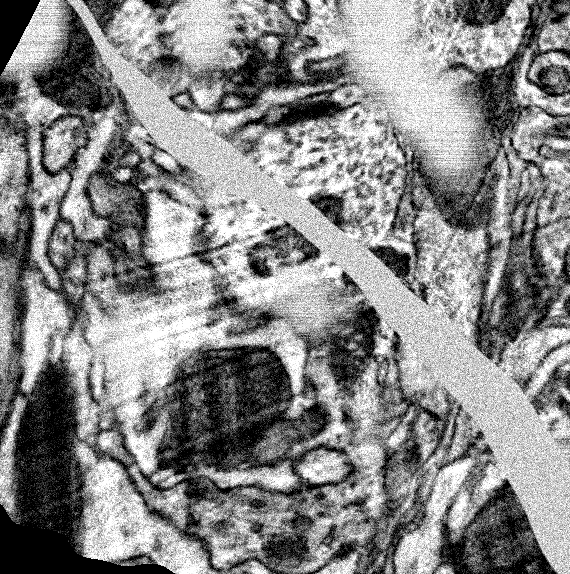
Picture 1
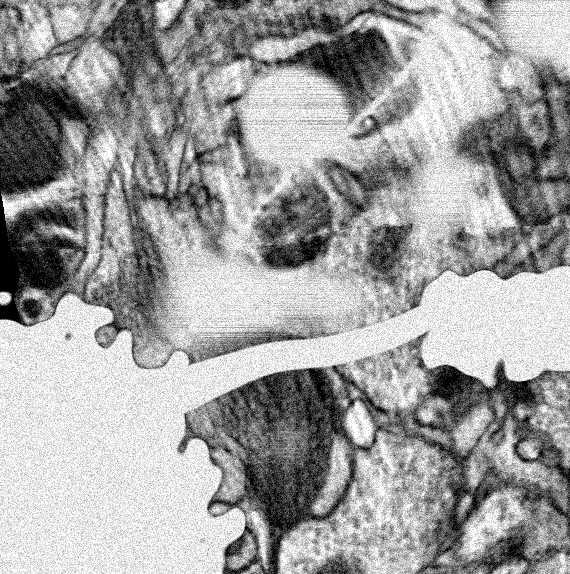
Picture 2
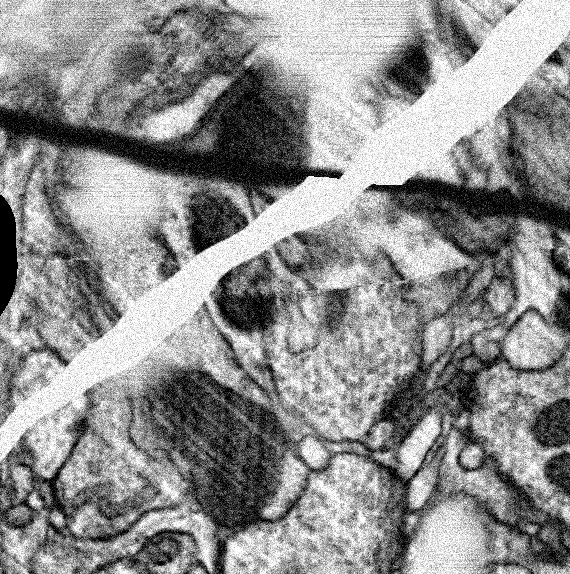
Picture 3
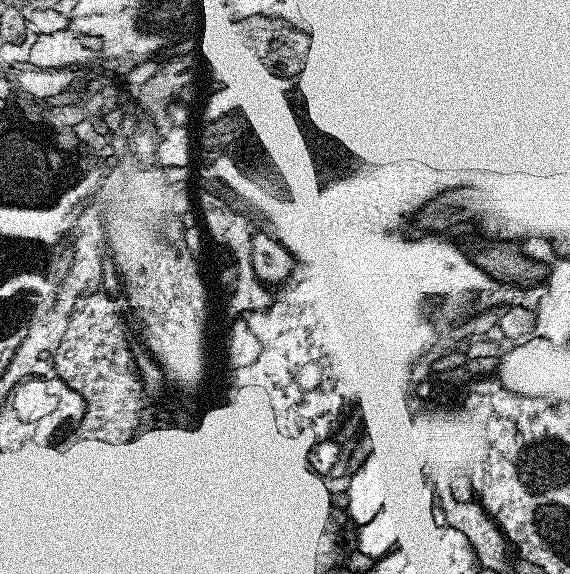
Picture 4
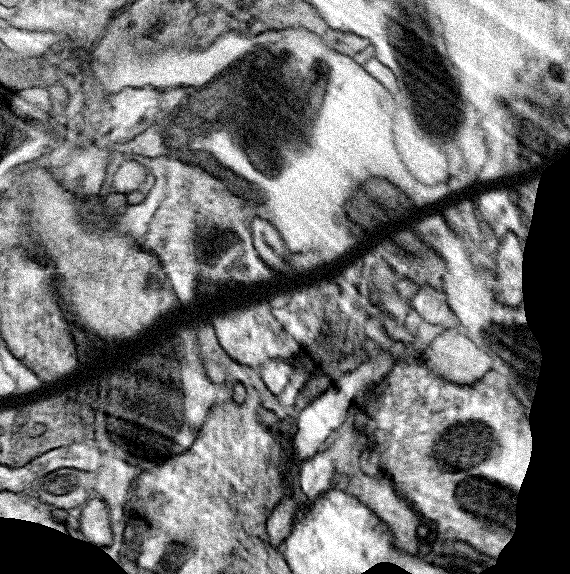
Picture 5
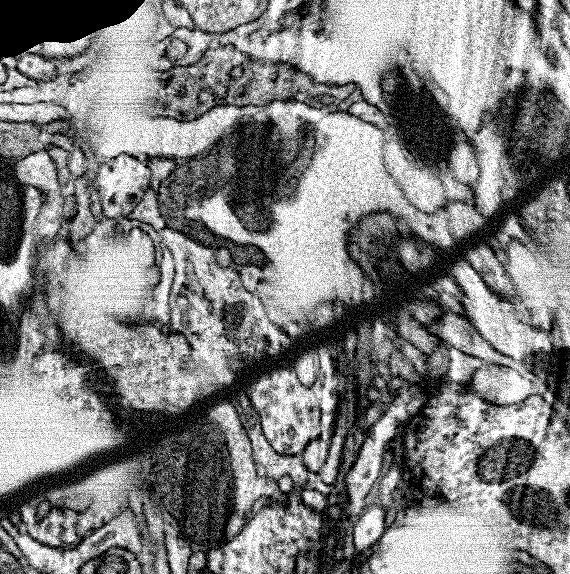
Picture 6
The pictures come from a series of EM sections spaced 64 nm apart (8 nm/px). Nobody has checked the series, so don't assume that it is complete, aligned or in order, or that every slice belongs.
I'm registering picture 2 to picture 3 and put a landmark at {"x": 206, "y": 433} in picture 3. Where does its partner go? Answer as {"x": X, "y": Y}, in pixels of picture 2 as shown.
{"x": 257, "y": 416}

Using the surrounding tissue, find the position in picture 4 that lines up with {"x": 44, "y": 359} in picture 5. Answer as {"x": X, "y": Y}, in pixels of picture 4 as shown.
{"x": 97, "y": 381}

